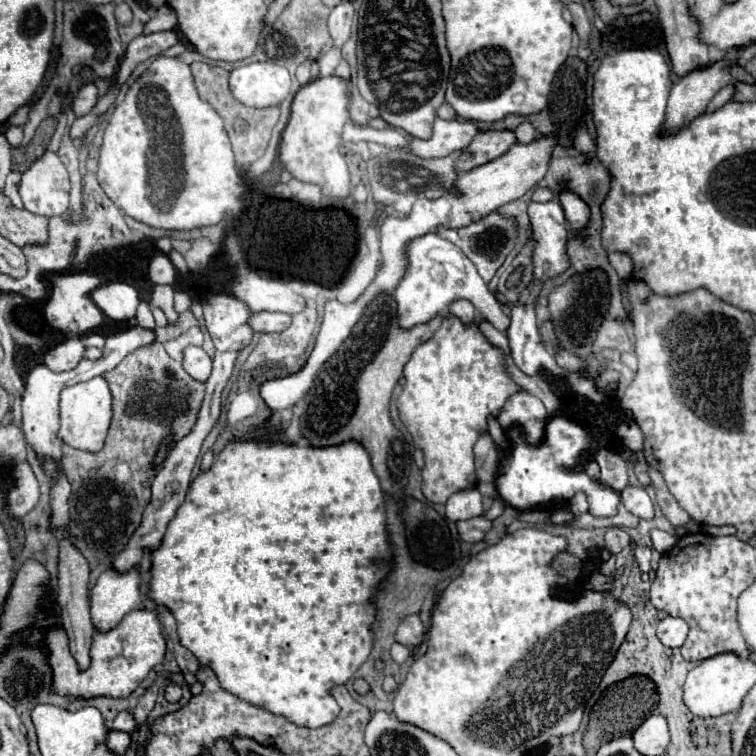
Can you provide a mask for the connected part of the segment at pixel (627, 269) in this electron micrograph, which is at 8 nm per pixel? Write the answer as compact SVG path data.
M610 253L610 263L618 271L620 279L628 281L632 277L632 257L628 253Z

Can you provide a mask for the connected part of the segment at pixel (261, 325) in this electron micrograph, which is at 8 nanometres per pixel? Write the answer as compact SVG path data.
M254 313L248 319L248 325L256 331L256 333L276 333L276 331L284 331L284 327L288 327L288 319L290 315L286 313Z

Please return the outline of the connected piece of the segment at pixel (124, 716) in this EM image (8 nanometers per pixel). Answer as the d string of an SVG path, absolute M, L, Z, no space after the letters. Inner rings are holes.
M126 711L118 713L118 717L114 719L114 725L112 725L112 729L116 729L116 731L126 731L126 733L132 733L134 727L136 727L136 721L134 721L134 717L132 717L130 713L126 713Z

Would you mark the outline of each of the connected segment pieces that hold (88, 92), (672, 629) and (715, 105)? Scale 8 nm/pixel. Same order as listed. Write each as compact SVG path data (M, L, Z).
M86 83L84 87L80 87L74 101L72 101L72 109L74 109L76 117L90 113L92 107L96 105L96 101L98 101L98 89L94 83Z
M664 617L658 623L658 637L666 647L682 647L688 635L688 623L680 617Z
M726 85L726 87L722 87L722 89L712 97L712 101L708 103L706 113L712 113L712 111L720 109L724 103L728 103L728 101L730 101L730 97L732 97L732 95L734 95L734 85Z

